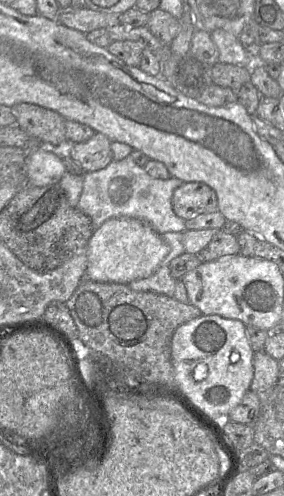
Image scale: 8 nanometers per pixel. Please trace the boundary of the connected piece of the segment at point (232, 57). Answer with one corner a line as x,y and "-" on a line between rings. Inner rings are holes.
223,29
211,32
211,39
219,51
220,63
233,64
237,66
253,67
258,60
249,55
245,47
240,43
238,37

